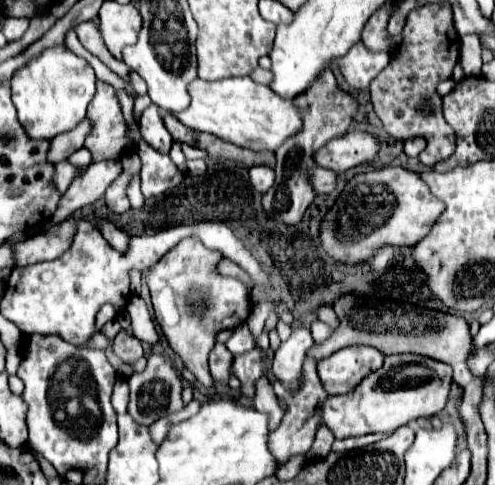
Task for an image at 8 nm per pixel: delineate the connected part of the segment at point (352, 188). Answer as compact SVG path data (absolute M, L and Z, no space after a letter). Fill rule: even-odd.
M394 166L370 170L348 180L344 192L324 214L318 238L332 260L360 264L370 260L382 246L414 246L430 232L442 210L444 204L430 194L416 172Z

